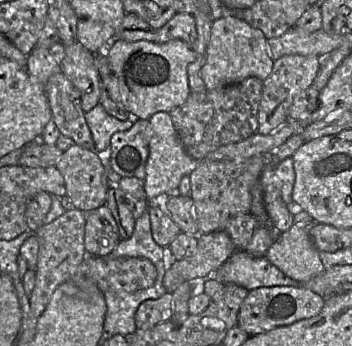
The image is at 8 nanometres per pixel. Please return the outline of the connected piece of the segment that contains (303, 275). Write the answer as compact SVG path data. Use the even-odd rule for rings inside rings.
M317 223L293 224L287 231L278 234L275 242L265 255L272 265L277 267L286 276L298 282L307 282L322 274L325 270L319 257L319 251L314 246L309 235L310 228L313 224Z

